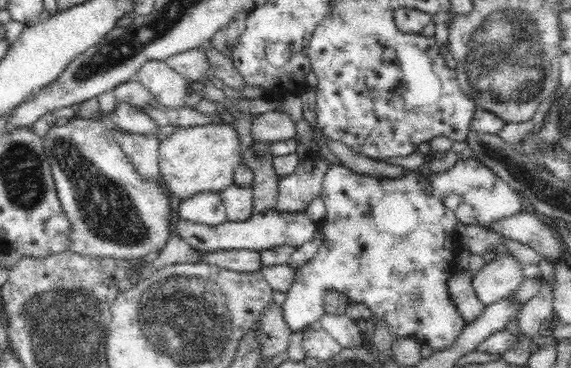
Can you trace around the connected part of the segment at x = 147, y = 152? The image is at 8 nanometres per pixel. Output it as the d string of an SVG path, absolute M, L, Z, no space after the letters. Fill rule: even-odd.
M119 127L113 129L114 139L121 145L132 165L146 179L161 179L158 162L159 139L151 133L130 133Z

